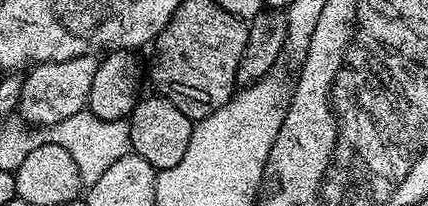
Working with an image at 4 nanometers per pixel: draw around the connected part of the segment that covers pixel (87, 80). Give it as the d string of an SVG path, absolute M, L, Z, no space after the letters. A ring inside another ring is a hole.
M83 54L61 62L41 62L33 65L29 74L23 75L24 87L18 114L24 122L36 128L45 128L74 116L89 105L88 94L94 81L97 59Z

